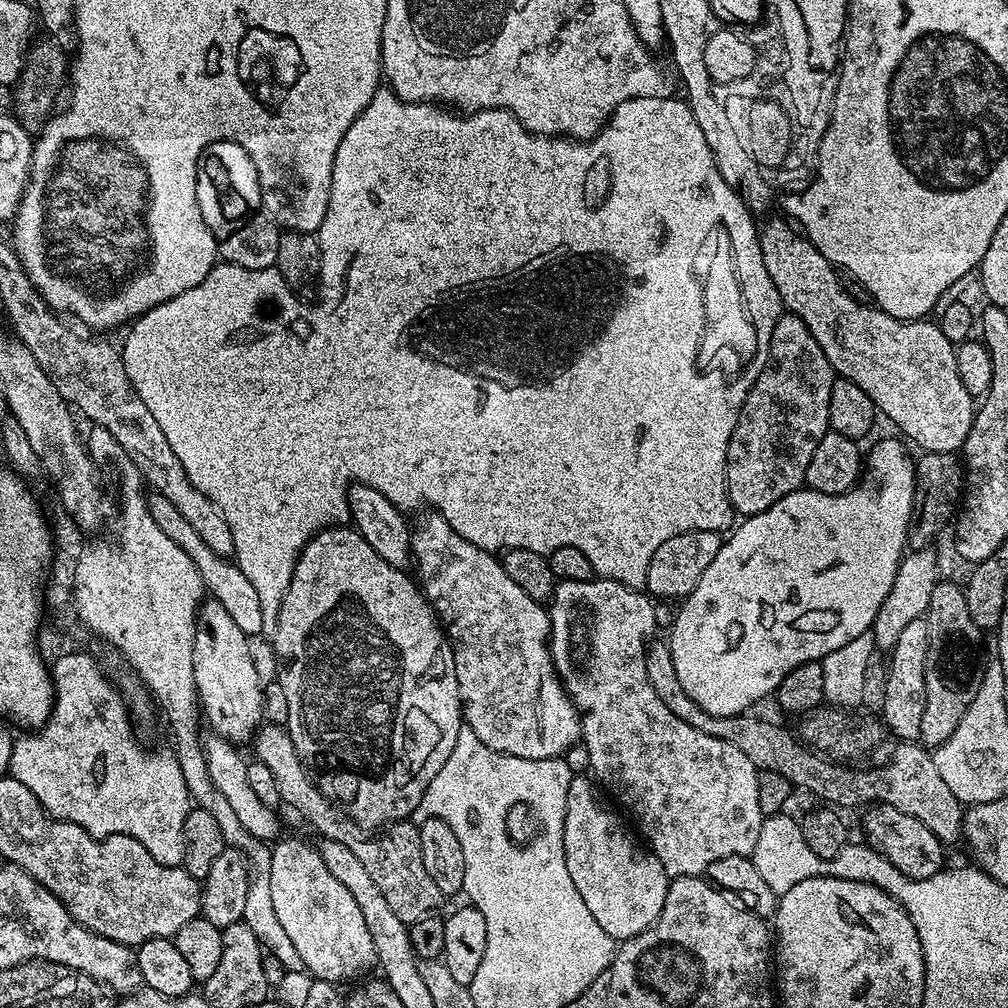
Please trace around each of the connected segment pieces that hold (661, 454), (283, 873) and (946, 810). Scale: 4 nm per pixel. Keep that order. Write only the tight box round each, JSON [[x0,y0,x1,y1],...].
[[122,86,782,614],[270,836,377,986],[644,639,965,846]]

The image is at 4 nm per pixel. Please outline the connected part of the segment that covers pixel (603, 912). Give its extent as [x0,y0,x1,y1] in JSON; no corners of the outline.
[566,774,670,942]

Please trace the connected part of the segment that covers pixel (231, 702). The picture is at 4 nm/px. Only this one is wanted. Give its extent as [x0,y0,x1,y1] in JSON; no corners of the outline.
[194,598,264,745]

